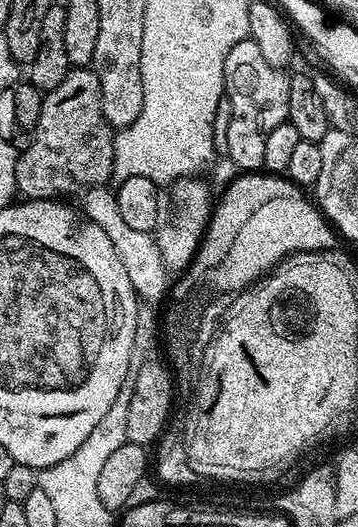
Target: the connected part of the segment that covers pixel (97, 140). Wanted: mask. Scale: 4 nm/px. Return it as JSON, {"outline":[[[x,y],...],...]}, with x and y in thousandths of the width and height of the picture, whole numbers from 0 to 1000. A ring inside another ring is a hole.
{"outline":[[[201,127],[193,129],[184,150],[162,157],[140,175],[120,178],[117,218],[106,218],[101,243],[89,247],[75,262],[78,277],[61,283],[61,288],[45,302],[45,357],[53,372],[92,381],[140,381],[148,378],[190,378],[198,366],[212,370],[232,368],[235,361],[257,359],[268,351],[302,351],[313,343],[313,319],[318,317],[318,271],[324,269],[318,247],[307,233],[296,233],[296,218],[285,218],[285,165],[274,157],[274,142],[265,131],[254,127]]]}

